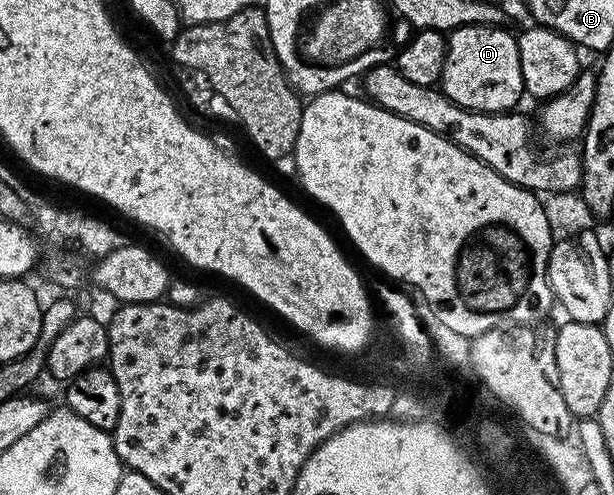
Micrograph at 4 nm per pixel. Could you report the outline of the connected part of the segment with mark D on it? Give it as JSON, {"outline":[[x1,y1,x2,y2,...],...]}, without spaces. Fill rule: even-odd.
{"outline":[[467,25,448,32,445,40,445,60,439,90,455,105,466,107,469,111,487,111,490,113,509,113,525,95,523,69,519,69,519,45,514,32,504,31,501,25]]}

